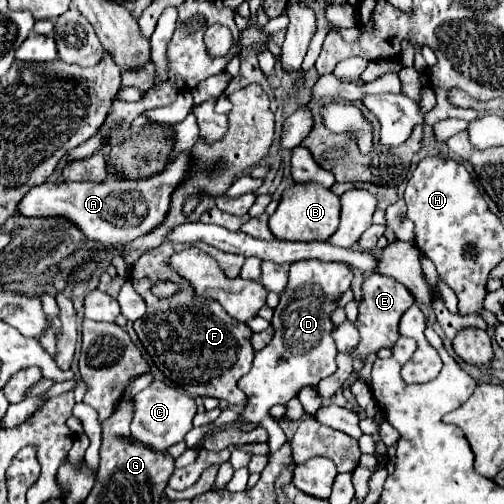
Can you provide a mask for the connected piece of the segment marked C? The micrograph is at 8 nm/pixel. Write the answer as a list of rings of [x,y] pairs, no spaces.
[[[154,380],[148,388],[134,396],[134,420],[132,420],[132,436],[138,442],[152,446],[154,450],[168,450],[170,446],[184,440],[184,436],[192,430],[192,418],[196,414],[196,402],[192,396],[178,392],[176,388],[166,386],[160,380]]]

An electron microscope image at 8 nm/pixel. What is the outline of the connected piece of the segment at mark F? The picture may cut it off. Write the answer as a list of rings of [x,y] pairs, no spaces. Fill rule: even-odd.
[[[163,242],[160,246],[144,253],[138,262],[132,266],[132,286],[134,290],[144,298],[148,310],[146,314],[134,322],[134,330],[144,344],[146,352],[152,356],[154,364],[164,372],[164,376],[178,388],[184,388],[192,396],[212,396],[218,400],[226,400],[228,404],[246,404],[246,394],[238,388],[238,380],[252,368],[254,350],[250,344],[252,330],[232,320],[224,308],[212,300],[212,298],[200,298],[194,296],[194,288],[191,288],[186,280],[180,277],[169,265],[169,259],[175,252],[181,252],[191,246],[196,246],[210,254],[220,268],[224,268],[224,274],[228,278],[236,278],[244,256],[226,254],[218,248],[212,248],[204,242],[195,244]],[[156,280],[171,280],[180,286],[178,296],[172,300],[156,300],[148,288]]]

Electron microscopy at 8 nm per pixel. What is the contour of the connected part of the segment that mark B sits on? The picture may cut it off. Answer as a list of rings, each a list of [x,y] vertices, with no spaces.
[[[294,184],[284,194],[276,208],[276,212],[270,216],[270,230],[274,238],[278,240],[290,240],[290,242],[326,242],[338,228],[338,216],[340,216],[340,198],[326,188],[320,188],[320,184]]]

